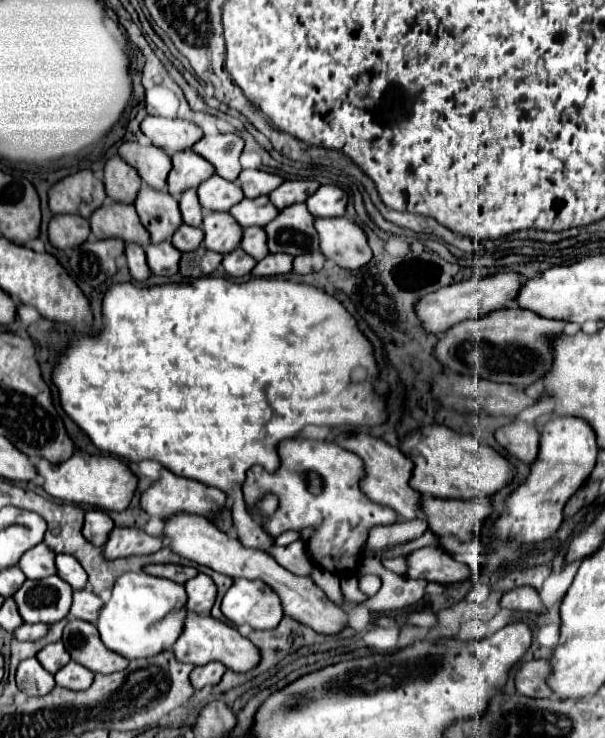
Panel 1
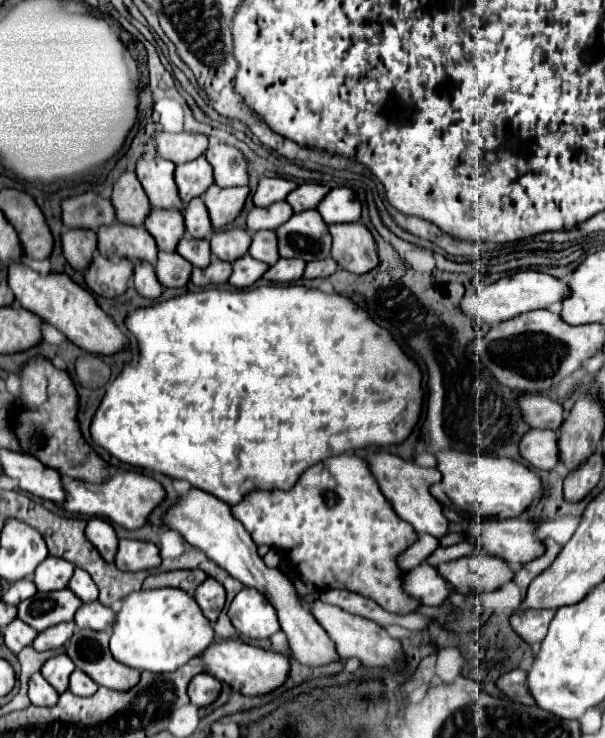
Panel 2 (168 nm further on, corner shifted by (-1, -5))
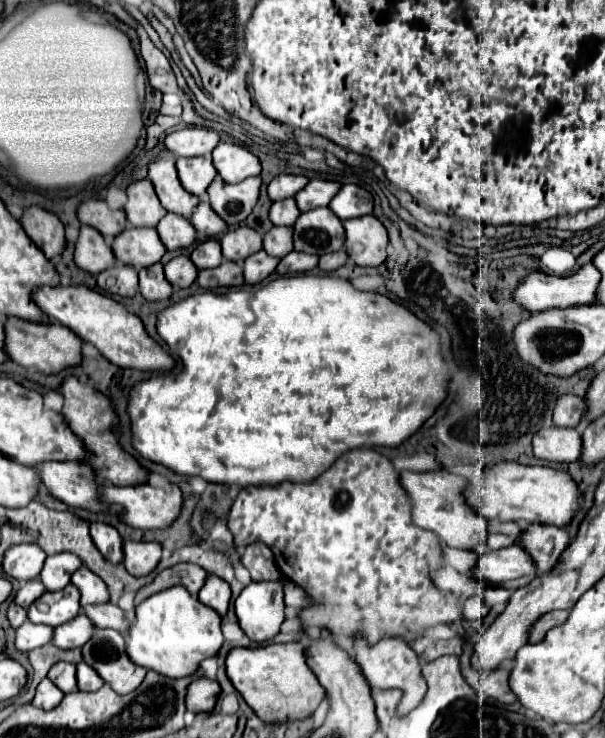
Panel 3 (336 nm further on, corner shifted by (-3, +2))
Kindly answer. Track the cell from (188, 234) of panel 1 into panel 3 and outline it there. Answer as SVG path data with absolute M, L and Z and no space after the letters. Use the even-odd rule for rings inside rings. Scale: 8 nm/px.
M210 238L202 244L198 244L192 254L190 254L192 262L196 264L196 268L214 268L222 262L222 252L220 252L220 244L216 238Z

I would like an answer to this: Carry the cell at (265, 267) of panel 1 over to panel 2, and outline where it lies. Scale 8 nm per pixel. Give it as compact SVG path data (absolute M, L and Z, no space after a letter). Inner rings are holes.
M280 259L276 265L272 265L264 273L264 279L276 281L276 283L298 281L304 275L304 267L306 267L306 261L302 261L302 259Z

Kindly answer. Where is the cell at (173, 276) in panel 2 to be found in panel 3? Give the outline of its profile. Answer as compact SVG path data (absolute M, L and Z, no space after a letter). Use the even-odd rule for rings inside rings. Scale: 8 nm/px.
M176 256L164 266L164 274L172 286L188 288L198 274L198 268L192 264L188 256Z

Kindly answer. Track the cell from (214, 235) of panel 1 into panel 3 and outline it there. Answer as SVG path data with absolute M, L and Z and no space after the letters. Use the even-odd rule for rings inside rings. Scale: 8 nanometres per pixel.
M238 226L234 230L224 232L220 238L220 244L222 244L222 254L226 260L242 262L246 256L262 248L262 236L248 226Z

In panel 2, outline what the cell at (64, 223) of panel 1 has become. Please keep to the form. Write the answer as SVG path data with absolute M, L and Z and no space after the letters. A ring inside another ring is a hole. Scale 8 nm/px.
M68 229L62 233L62 251L76 271L84 271L92 261L98 239L92 229Z

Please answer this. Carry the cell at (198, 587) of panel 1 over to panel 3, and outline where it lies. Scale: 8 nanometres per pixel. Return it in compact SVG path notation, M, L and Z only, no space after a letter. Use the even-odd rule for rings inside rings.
M210 574L202 586L202 590L198 592L198 600L210 608L214 608L220 616L224 616L228 612L230 606L230 586L226 580Z

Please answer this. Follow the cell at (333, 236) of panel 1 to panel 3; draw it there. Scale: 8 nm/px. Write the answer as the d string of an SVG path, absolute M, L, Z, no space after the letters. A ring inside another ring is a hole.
M368 214L352 220L344 220L346 230L346 254L358 266L380 266L386 260L388 232L382 222Z

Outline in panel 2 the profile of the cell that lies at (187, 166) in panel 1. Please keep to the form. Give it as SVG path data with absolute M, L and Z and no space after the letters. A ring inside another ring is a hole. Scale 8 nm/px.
M198 157L190 163L176 167L176 185L184 203L190 203L194 197L200 197L214 183L212 167L206 157Z

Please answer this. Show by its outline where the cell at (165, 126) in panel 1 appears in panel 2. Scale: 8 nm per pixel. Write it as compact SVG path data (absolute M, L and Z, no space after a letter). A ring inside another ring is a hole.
M160 131L154 135L154 139L158 143L158 153L176 165L194 161L200 155L204 155L208 149L208 137L200 135L200 133L164 133L164 131Z

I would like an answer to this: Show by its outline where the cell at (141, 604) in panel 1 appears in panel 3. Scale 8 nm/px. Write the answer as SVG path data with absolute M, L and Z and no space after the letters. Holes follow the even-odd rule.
M184 586L166 588L138 604L136 620L130 624L124 636L126 654L134 664L162 672L170 678L190 676L198 664L204 658L214 656L224 642L220 632L220 616L212 608L204 606L198 598L190 596Z

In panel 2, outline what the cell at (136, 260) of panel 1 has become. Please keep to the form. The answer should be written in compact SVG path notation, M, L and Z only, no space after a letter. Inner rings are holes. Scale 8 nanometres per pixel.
M146 261L134 263L134 287L146 299L158 299L162 295L162 285L156 279L154 265L150 265Z

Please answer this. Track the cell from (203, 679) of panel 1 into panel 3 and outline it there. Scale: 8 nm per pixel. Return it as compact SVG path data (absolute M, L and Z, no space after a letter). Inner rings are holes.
M206 676L196 678L188 686L186 694L186 708L192 712L210 712L218 700L220 684L216 680L210 680Z

